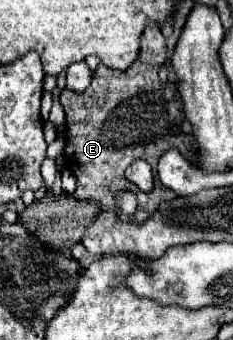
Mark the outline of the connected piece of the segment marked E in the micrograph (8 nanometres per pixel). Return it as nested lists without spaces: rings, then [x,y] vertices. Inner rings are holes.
[[[150,25],[146,27],[146,31],[142,33],[142,49],[138,59],[128,67],[128,71],[114,71],[108,69],[104,65],[98,67],[96,77],[92,79],[90,87],[84,93],[76,93],[70,89],[64,89],[60,95],[60,101],[64,105],[66,111],[66,149],[64,149],[64,165],[74,173],[76,177],[76,191],[74,197],[82,199],[82,201],[96,201],[102,205],[102,209],[110,209],[116,207],[116,195],[122,191],[134,191],[136,199],[138,199],[138,217],[134,217],[134,221],[138,223],[140,219],[148,219],[148,215],[154,211],[154,207],[158,207],[160,201],[174,197],[168,189],[164,189],[164,185],[158,181],[156,177],[156,165],[158,159],[162,157],[162,153],[166,153],[168,149],[178,149],[184,157],[194,159],[196,149],[192,147],[190,141],[190,133],[182,133],[182,127],[186,123],[184,119],[184,105],[182,99],[178,99],[178,87],[176,83],[162,83],[158,77],[158,69],[160,65],[166,61],[166,41],[164,35],[160,33],[158,25]],[[136,159],[144,159],[152,165],[154,171],[154,189],[152,193],[142,193],[136,185],[132,185],[126,177],[124,177],[124,169],[136,161]]]

